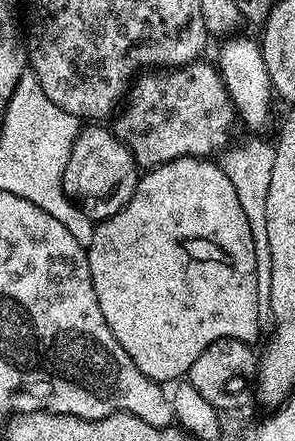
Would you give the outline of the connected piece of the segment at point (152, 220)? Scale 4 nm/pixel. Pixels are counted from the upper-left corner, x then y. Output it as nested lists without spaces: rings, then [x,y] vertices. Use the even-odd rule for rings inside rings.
[[[181,158],[169,161],[160,167],[150,168],[146,173],[140,174],[139,183],[135,186],[133,197],[113,217],[102,220],[93,233],[93,241],[87,246],[87,260],[89,273],[93,277],[93,289],[97,293],[97,301],[101,305],[101,313],[105,313],[105,321],[117,337],[121,349],[129,353],[133,365],[145,373],[155,383],[167,385],[170,379],[179,381],[187,374],[187,370],[213,345],[213,341],[222,339],[240,339],[243,343],[254,344],[259,335],[259,314],[261,308],[257,301],[257,260],[254,252],[252,230],[249,229],[248,218],[245,217],[241,204],[237,201],[236,190],[224,173],[218,162],[206,159]]]

